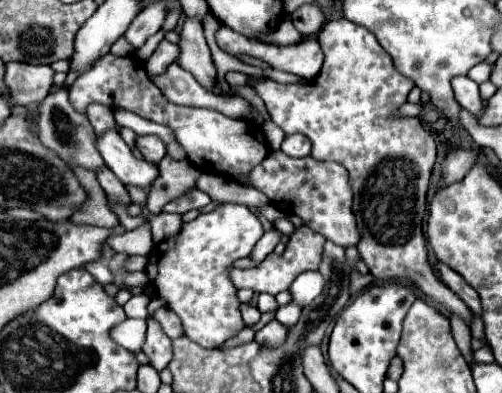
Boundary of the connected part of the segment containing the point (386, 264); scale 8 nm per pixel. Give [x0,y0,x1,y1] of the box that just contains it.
[254,18,472,324]

